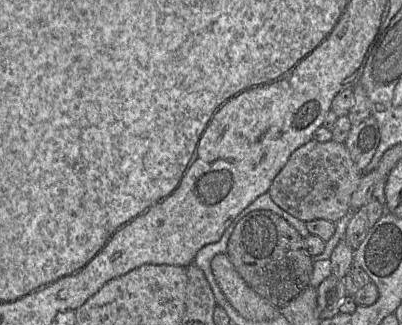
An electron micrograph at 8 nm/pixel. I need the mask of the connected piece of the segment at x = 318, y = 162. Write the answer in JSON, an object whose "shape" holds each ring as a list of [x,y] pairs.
{"shape":[[[311,139],[290,155],[273,179],[268,193],[280,208],[300,220],[324,219],[335,223],[351,210],[351,196],[362,173],[344,143],[332,139],[326,142]]]}

